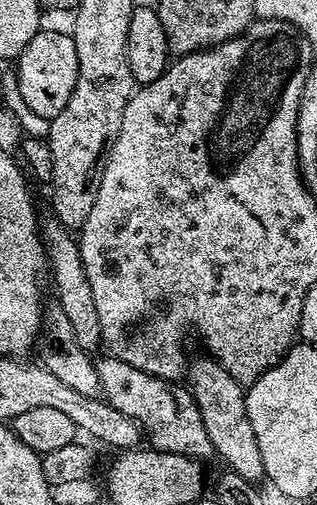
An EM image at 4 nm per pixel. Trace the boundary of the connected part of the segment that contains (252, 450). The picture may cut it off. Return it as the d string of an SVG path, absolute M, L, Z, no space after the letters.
M212 358L197 360L193 369L188 369L188 387L203 414L203 426L207 426L207 438L211 438L214 453L226 460L228 467L244 480L259 482L265 480L263 458L259 455L259 442L255 442L255 430L251 430L251 418L247 418L245 405L246 389L233 375Z

